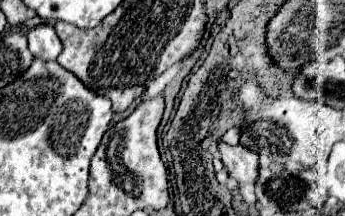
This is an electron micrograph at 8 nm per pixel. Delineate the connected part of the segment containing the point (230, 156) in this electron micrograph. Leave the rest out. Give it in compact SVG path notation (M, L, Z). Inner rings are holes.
M218 140L218 150L220 150L226 170L230 172L234 180L238 180L238 184L256 182L256 176L258 176L258 154L256 152L244 148L242 144L230 146L222 140Z

